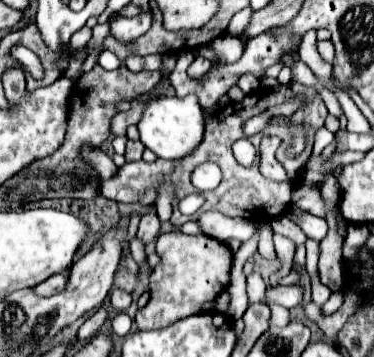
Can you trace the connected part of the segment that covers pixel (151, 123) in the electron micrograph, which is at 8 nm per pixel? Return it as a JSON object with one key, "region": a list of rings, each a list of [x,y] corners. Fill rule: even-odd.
{"region":[[[189,94],[185,98],[157,96],[157,98],[149,100],[137,126],[139,126],[141,142],[151,152],[155,152],[159,158],[167,158],[167,160],[177,160],[177,158],[187,156],[189,152],[193,152],[201,144],[203,130],[205,130],[199,100],[193,94]]]}

